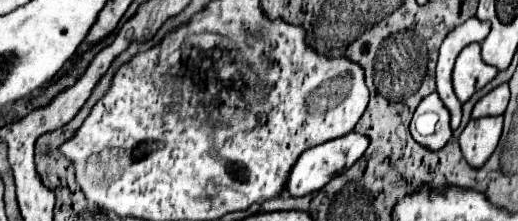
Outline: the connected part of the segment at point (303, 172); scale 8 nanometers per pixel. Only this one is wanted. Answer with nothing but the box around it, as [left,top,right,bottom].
[284,133,368,197]

